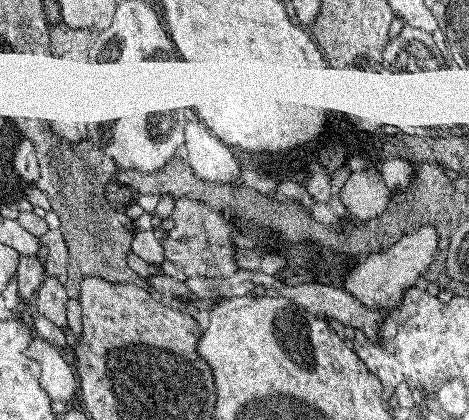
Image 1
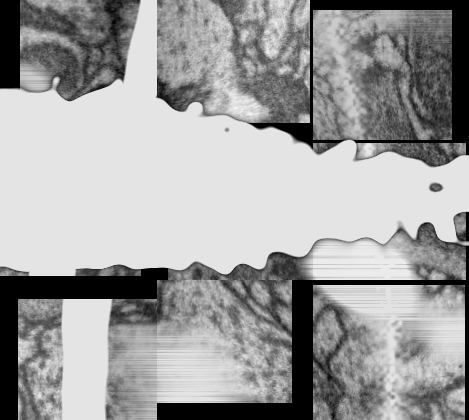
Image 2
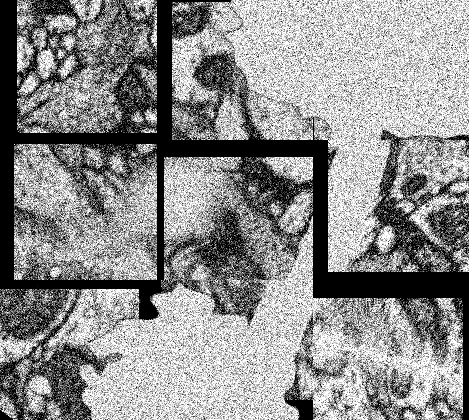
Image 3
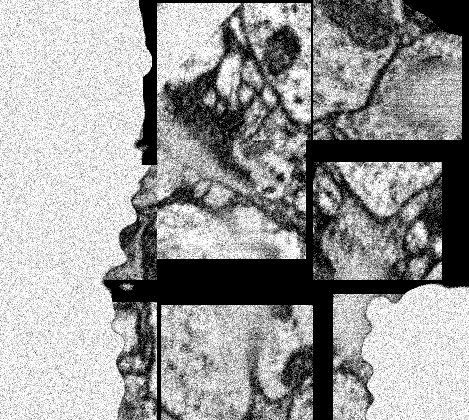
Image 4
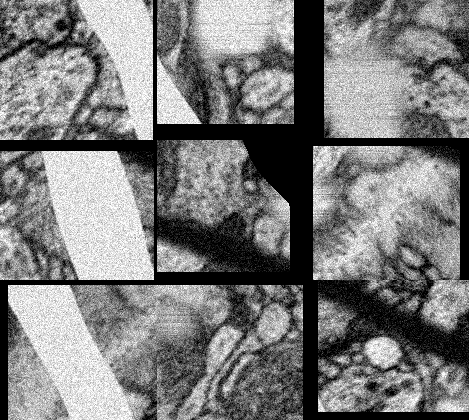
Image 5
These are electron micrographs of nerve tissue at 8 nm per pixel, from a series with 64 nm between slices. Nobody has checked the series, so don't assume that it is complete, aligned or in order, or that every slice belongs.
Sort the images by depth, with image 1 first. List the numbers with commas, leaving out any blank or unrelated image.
1, 3, 4, 5, 2

